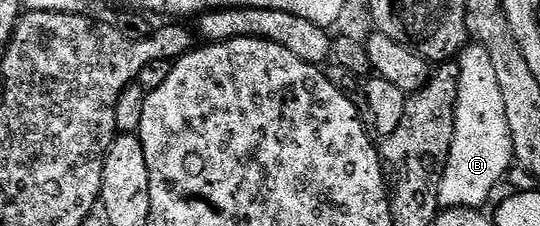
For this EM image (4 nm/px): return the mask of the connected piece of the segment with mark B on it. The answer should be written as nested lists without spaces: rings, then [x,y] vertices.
[[[472,44],[459,55],[460,92],[456,105],[454,140],[450,148],[448,163],[444,169],[444,179],[440,185],[440,205],[483,207],[484,201],[492,194],[492,189],[514,166],[512,153],[512,133],[506,120],[506,108],[499,84],[499,74],[487,47]]]

